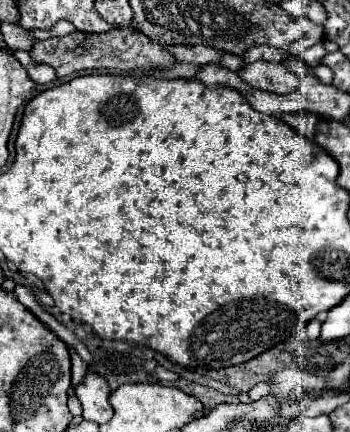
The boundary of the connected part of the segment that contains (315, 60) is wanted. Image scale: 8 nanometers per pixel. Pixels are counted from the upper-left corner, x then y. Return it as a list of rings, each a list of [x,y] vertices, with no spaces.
[[[319,43],[319,45],[313,45],[311,49],[307,49],[307,53],[303,55],[303,59],[307,61],[307,67],[309,69],[315,69],[317,65],[319,65],[319,61],[323,59],[323,43]]]

